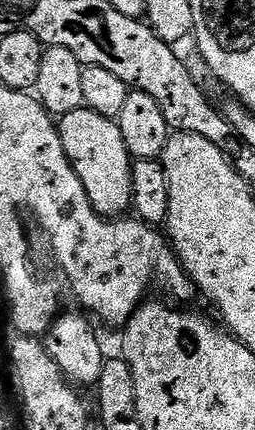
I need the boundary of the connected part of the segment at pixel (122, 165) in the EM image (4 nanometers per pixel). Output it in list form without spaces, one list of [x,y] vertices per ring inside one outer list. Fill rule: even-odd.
[[[83,107],[64,115],[57,126],[60,143],[64,143],[64,151],[80,183],[84,183],[92,207],[101,217],[117,219],[123,216],[131,208],[132,158],[117,120]]]

